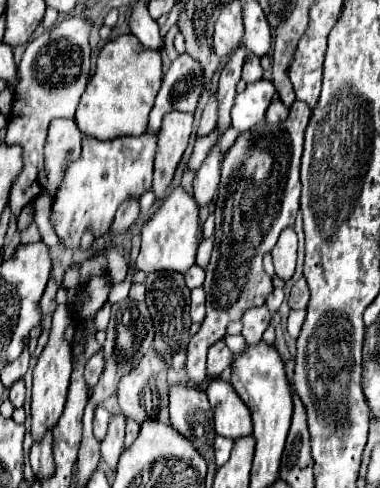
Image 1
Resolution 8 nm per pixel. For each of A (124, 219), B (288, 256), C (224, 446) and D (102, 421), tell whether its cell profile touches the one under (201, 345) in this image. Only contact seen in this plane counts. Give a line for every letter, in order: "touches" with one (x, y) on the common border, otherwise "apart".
A: apart
B: touches (278, 236)
C: apart
D: apart

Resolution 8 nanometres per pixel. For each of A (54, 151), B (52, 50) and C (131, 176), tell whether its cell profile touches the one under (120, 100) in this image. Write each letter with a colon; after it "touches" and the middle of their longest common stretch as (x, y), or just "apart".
A: touches (78, 126)
B: touches (80, 97)
C: touches (114, 137)

